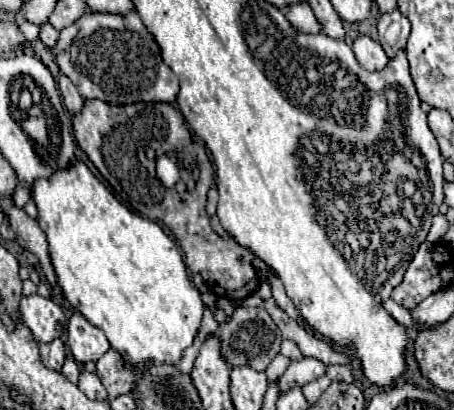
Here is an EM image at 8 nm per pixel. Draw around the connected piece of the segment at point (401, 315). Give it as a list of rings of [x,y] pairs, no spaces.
[[[391,298],[389,300],[385,300],[383,302],[385,304],[385,310],[399,322],[399,324],[403,324],[403,326],[409,326],[409,328],[413,328],[413,330],[425,330],[425,328],[429,328],[429,326],[421,326],[421,324],[417,324],[413,318],[411,318],[411,314],[409,314],[409,310],[407,308],[403,308],[403,306],[399,306],[397,302],[393,302]]]

